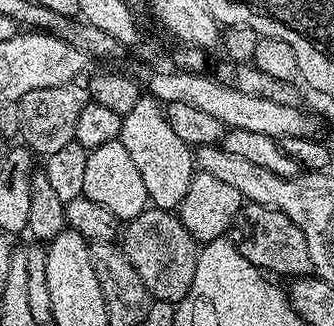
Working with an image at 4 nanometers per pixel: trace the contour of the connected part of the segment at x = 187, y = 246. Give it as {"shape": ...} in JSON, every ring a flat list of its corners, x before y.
{"shape":[[148,207,126,222,121,233,121,248,141,275,154,300,179,304,188,297,196,274,198,244,172,210]]}

